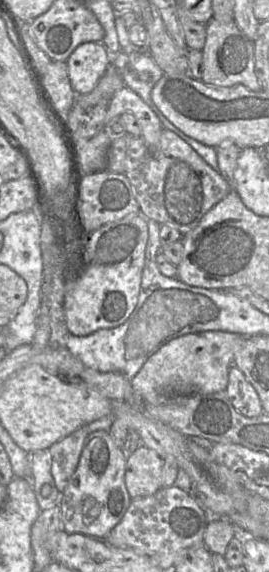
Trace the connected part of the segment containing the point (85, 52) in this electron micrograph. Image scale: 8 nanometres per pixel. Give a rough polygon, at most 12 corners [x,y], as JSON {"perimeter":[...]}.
{"perimeter":[[102,43],[77,47],[65,62],[73,90],[85,95],[105,75]]}

